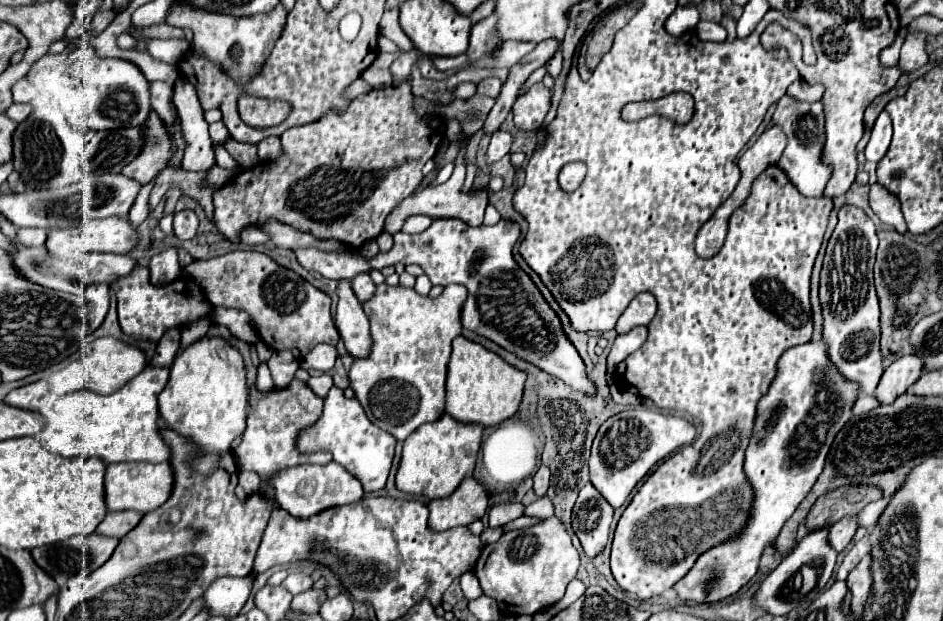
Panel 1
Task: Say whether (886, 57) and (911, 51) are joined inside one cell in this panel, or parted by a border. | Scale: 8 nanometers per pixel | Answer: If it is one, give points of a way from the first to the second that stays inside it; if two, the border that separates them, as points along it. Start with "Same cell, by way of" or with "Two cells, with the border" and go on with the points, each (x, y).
Two cells, with the border (898, 64), (900, 59), (900, 50), (902, 44), (904, 43), (904, 39)

